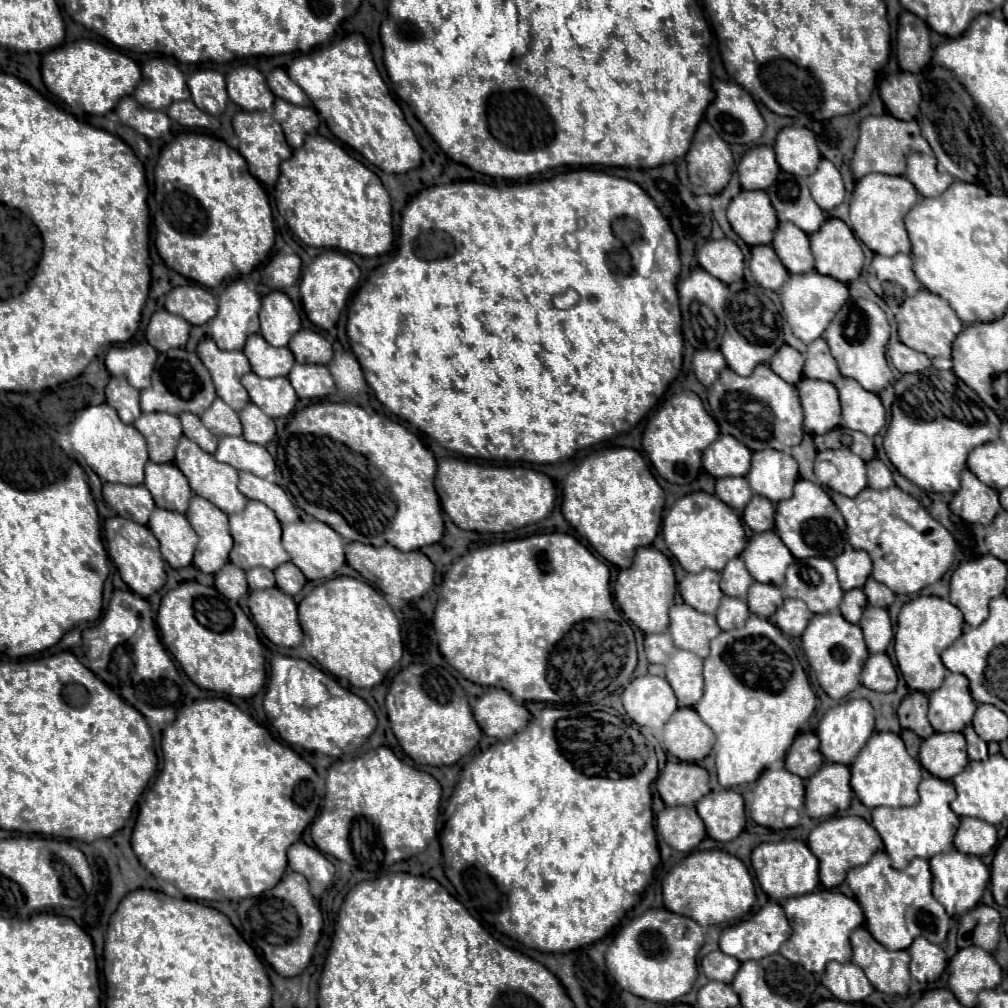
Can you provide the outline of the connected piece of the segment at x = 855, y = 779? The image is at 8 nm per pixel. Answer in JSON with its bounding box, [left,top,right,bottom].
[851,732,921,808]

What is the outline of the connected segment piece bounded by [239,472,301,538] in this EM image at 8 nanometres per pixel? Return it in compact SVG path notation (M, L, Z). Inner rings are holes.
M239 472L239 492L247 498L247 500L257 500L257 502L263 502L269 510L275 512L277 520L281 522L282 538L283 538L283 526L289 524L289 522L301 522L300 517L296 511L294 504L292 503L289 494L285 494L285 490L273 482L267 482L265 478L257 478L249 472Z

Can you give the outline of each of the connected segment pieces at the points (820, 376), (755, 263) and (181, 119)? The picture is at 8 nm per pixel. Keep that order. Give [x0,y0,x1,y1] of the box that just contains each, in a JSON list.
[[803,338,841,382],[749,246,787,292],[167,100,209,128]]

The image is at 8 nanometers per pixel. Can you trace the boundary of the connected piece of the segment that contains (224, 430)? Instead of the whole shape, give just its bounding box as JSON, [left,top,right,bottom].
[201,400,241,436]

